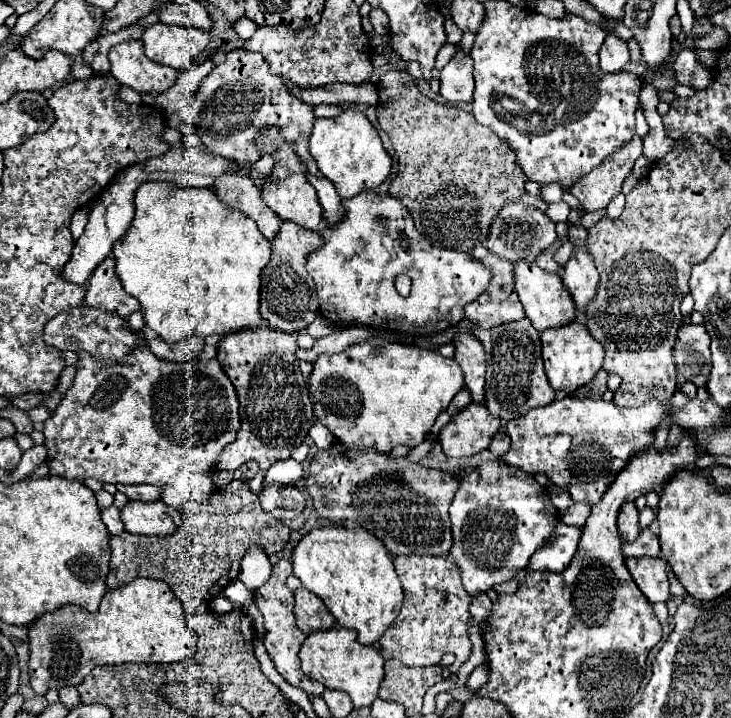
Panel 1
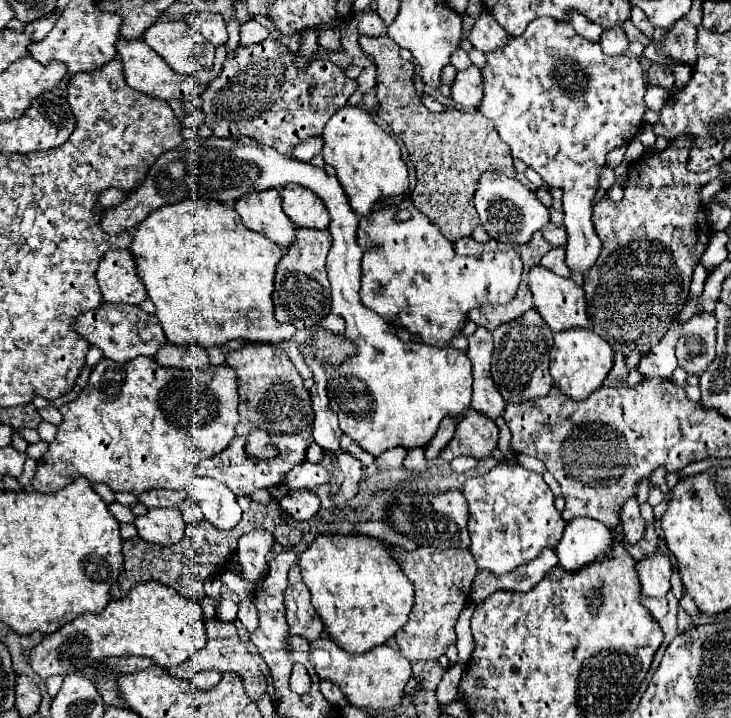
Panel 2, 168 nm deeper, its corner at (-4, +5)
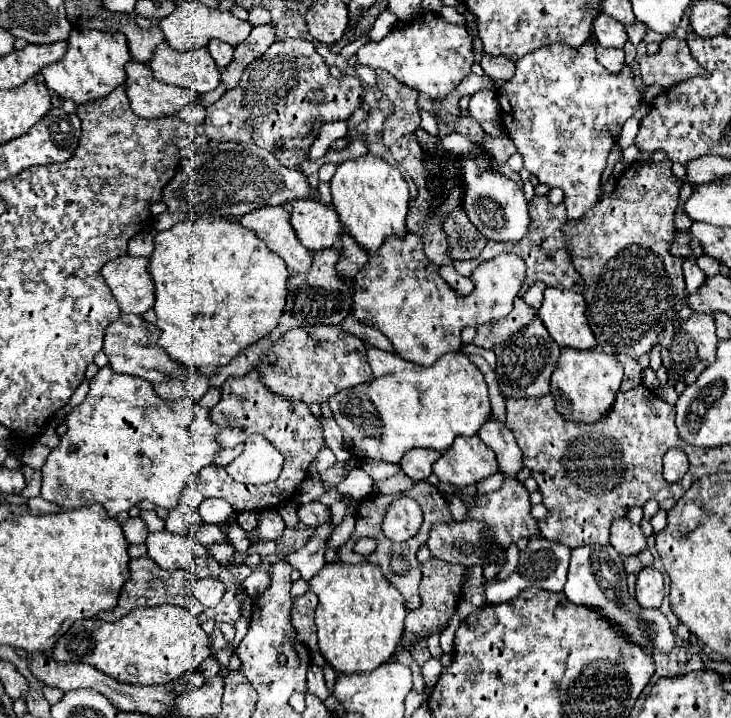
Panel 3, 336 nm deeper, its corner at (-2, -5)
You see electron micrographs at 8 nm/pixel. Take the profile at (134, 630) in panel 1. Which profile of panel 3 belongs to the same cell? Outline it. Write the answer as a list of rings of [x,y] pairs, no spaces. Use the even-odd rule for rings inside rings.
[[[151,606],[137,608],[117,622],[103,622],[97,618],[77,620],[65,632],[55,650],[57,662],[85,662],[99,672],[125,684],[155,686],[169,684],[195,672],[205,658],[211,656],[207,646],[209,636],[201,630],[199,620],[181,606]]]

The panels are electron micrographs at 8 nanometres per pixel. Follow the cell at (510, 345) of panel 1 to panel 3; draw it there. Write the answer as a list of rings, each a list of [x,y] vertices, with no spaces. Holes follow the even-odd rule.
[[[539,316],[529,326],[525,326],[517,334],[513,334],[509,340],[497,344],[493,350],[497,354],[495,372],[497,372],[499,386],[501,386],[501,392],[505,398],[511,398],[511,396],[533,398],[533,396],[549,394],[549,378],[559,360],[561,348],[557,344],[553,344],[553,338],[549,336],[549,332],[543,326]]]

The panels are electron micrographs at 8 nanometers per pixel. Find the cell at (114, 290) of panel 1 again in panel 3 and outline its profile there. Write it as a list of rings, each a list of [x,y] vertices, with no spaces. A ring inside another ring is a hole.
[[[121,256],[101,270],[107,286],[125,314],[143,314],[155,302],[155,284],[149,276],[149,260]]]

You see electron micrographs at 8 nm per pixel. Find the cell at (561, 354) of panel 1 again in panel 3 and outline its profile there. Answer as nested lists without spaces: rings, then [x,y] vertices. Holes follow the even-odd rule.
[[[563,348],[561,358],[551,376],[551,396],[555,398],[555,408],[569,422],[593,424],[607,416],[621,382],[623,382],[623,368],[615,356],[605,354],[601,350]]]

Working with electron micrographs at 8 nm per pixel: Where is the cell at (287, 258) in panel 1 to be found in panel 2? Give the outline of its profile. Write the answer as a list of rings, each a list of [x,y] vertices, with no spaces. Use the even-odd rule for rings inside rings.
[[[295,228],[295,242],[289,246],[285,256],[279,260],[275,272],[275,318],[289,322],[295,328],[313,328],[331,310],[331,286],[325,272],[325,256],[331,248],[329,230],[299,230]]]

